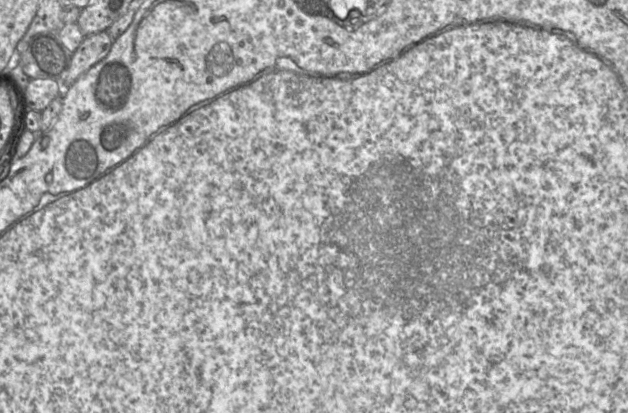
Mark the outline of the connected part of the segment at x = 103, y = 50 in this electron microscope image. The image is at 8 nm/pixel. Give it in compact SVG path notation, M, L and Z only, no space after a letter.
M107 31L85 36L72 54L69 68L61 79L63 88L73 84L93 65L104 59L110 52L113 41Z

